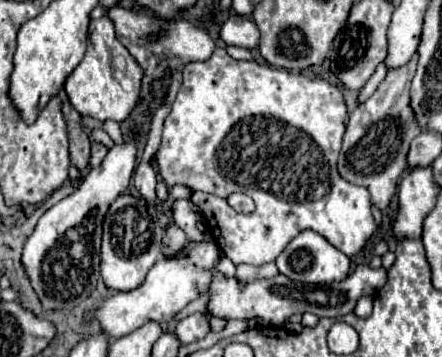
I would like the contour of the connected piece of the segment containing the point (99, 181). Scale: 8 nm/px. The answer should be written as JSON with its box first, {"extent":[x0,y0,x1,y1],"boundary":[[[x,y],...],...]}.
{"extent":[22,132,140,310],"boundary":[[[140,132],[122,144],[114,144],[100,166],[92,168],[74,194],[52,206],[36,224],[24,244],[22,264],[28,272],[44,310],[70,310],[90,296],[100,278],[100,236],[108,206],[124,194],[136,168]]]}

